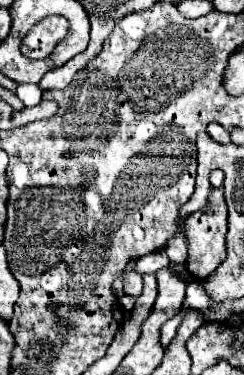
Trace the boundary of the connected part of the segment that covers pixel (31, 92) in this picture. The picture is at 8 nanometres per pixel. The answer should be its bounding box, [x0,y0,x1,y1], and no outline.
[16,84,42,106]

